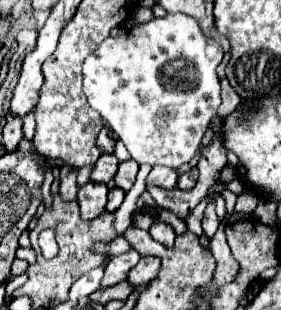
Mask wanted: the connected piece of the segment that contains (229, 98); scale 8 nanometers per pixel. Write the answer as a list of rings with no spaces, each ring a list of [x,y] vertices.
[[[230,52],[224,55],[222,62],[220,63],[220,67],[218,67],[218,77],[220,77],[220,83],[222,83],[222,107],[220,107],[220,111],[216,113],[220,119],[226,119],[228,115],[232,115],[234,113],[234,109],[240,105],[240,97],[238,97],[238,93],[230,87],[230,83],[228,83],[228,79],[226,79],[225,68],[231,59]]]

